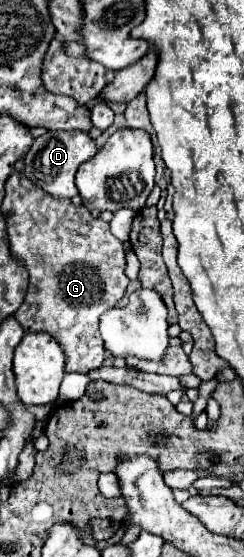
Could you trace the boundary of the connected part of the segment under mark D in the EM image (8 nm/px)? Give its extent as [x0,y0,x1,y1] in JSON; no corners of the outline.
[25,132,97,200]

